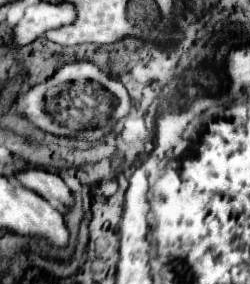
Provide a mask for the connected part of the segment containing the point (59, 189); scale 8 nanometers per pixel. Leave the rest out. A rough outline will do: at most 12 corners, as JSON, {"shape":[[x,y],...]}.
{"shape":[[44,170],[16,176],[28,190],[64,210],[74,206],[66,182]]}

